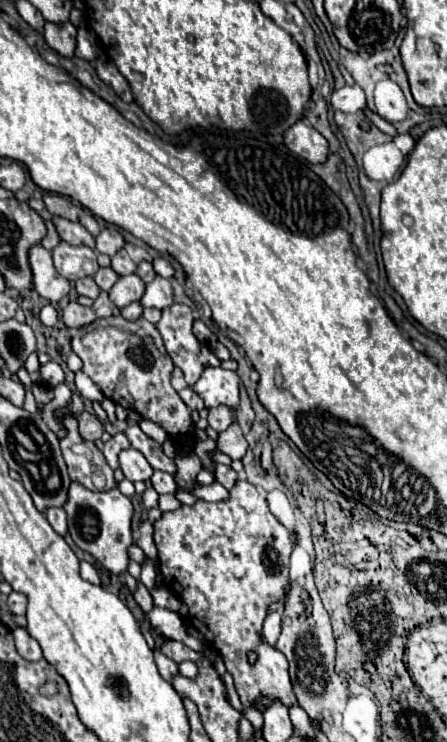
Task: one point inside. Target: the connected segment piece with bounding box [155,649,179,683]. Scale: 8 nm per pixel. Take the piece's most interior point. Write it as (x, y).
(167, 667)

